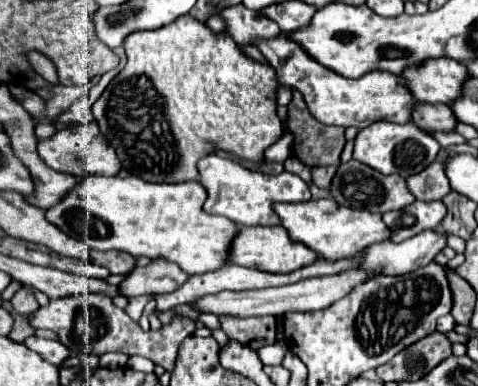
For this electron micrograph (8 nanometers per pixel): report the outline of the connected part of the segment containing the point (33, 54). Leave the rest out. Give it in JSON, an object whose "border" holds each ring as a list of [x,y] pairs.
{"border":[[[29,51],[27,55],[27,61],[29,65],[33,67],[33,71],[37,71],[45,81],[49,81],[51,85],[57,85],[59,79],[57,79],[57,71],[55,71],[55,65],[51,63],[51,59],[47,59],[43,53],[39,51]]]}

